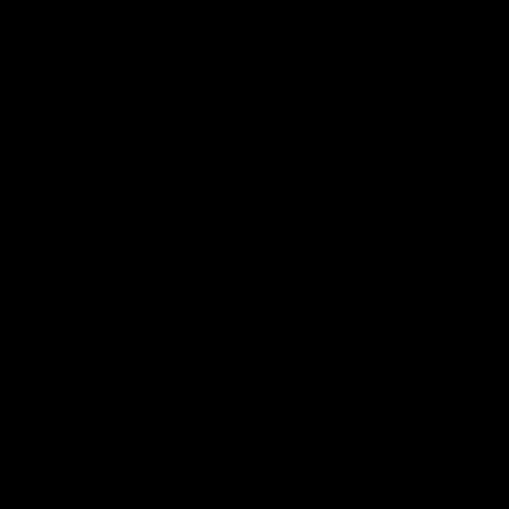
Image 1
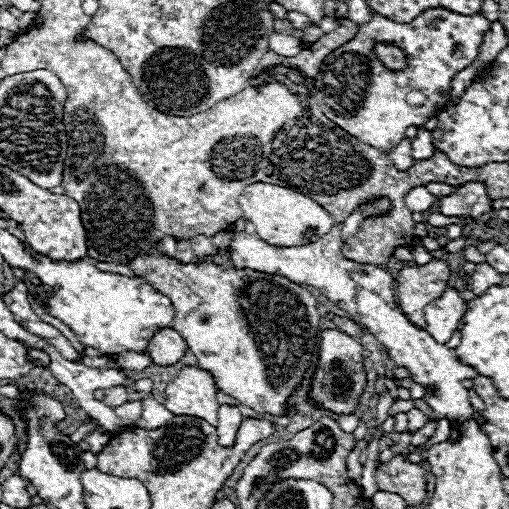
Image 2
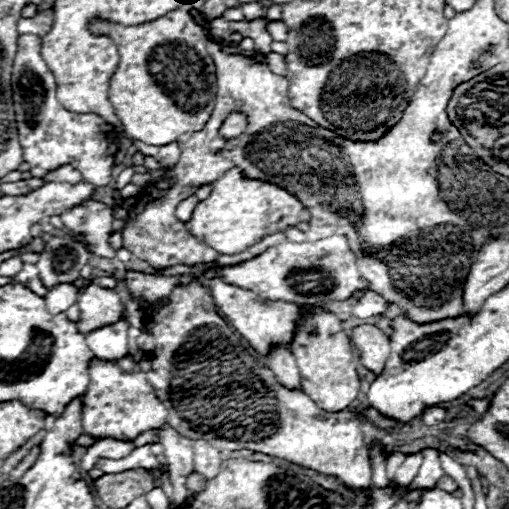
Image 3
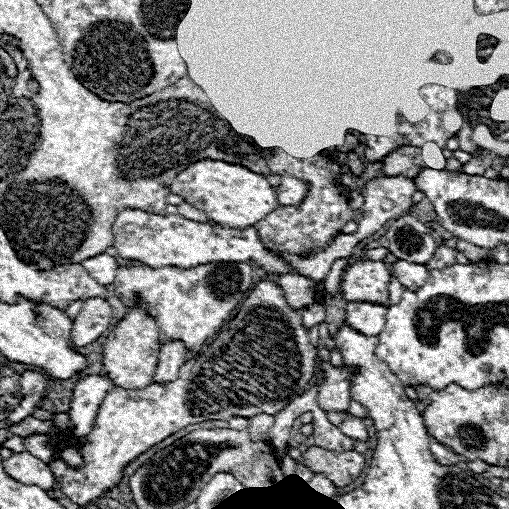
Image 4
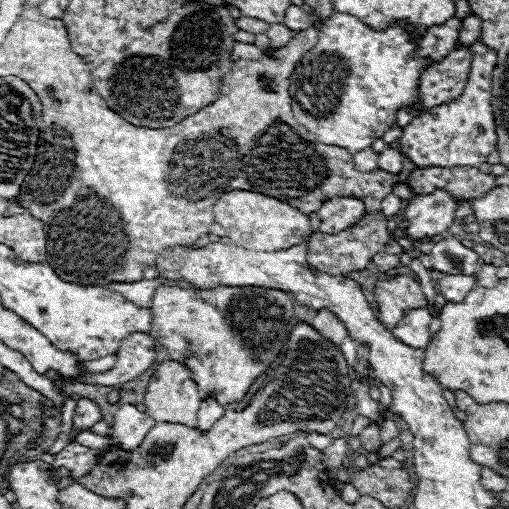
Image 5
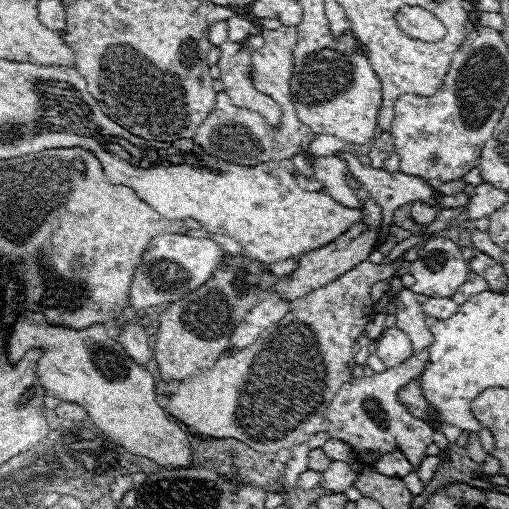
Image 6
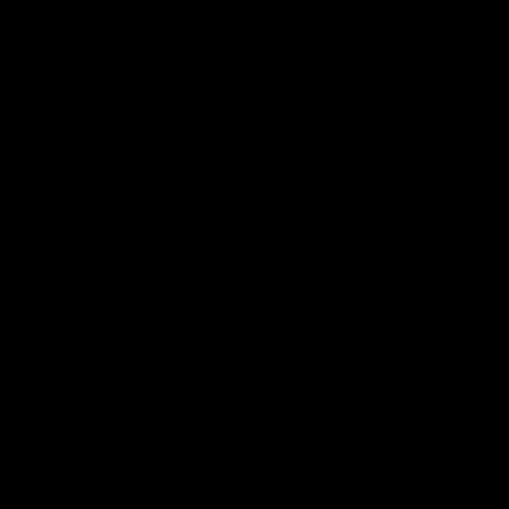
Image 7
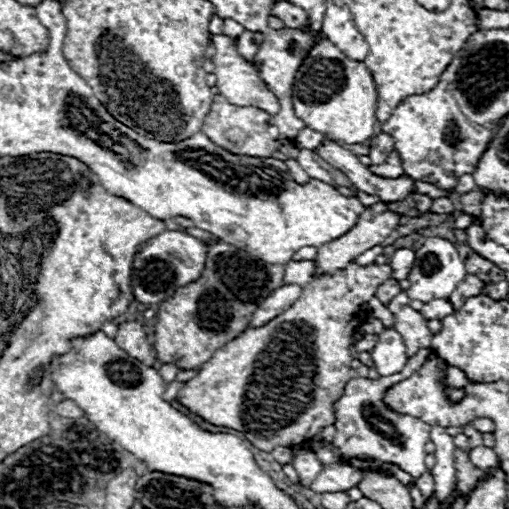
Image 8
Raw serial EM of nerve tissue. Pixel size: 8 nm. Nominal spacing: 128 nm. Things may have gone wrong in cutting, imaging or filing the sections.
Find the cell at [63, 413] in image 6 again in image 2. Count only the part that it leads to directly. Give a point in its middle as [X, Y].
[116, 396]

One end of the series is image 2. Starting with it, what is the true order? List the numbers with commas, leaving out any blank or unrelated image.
2, 5, 4, 3, 6, 8

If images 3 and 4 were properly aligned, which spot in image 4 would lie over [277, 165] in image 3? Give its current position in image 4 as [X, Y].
[196, 137]

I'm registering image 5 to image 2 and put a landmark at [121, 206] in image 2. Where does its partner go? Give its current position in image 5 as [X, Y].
[94, 217]

